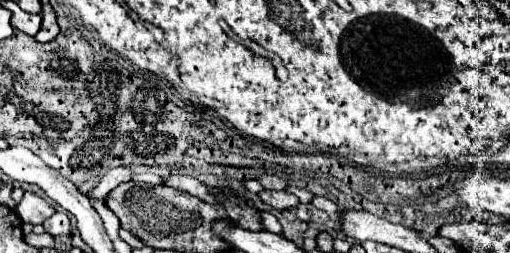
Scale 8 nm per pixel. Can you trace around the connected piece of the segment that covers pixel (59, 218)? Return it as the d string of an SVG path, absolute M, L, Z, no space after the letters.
M54 213L50 219L44 221L44 229L46 233L58 237L58 235L66 235L70 233L70 219L66 213Z

